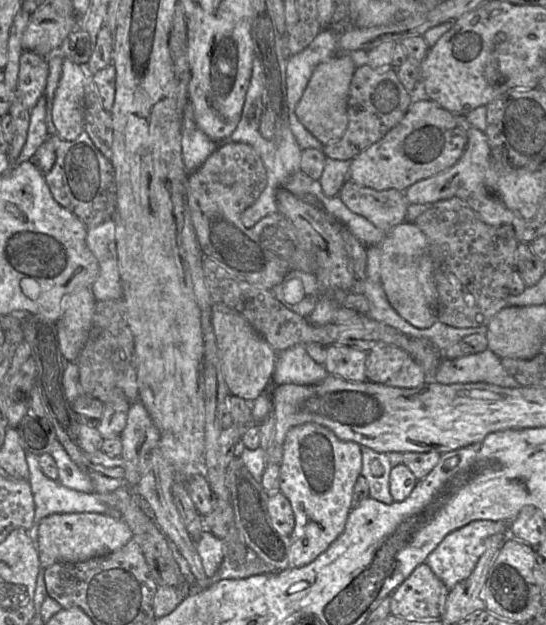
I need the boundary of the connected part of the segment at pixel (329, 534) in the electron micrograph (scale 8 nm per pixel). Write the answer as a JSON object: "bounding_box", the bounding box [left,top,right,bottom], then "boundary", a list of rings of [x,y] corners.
{"bounding_box":[279,423,362,567],"boundary":[[[305,423],[288,431],[279,480],[280,492],[290,501],[295,518],[290,533],[290,567],[308,565],[341,535],[353,508],[353,488],[362,466],[361,447],[339,439],[324,426]]]}

